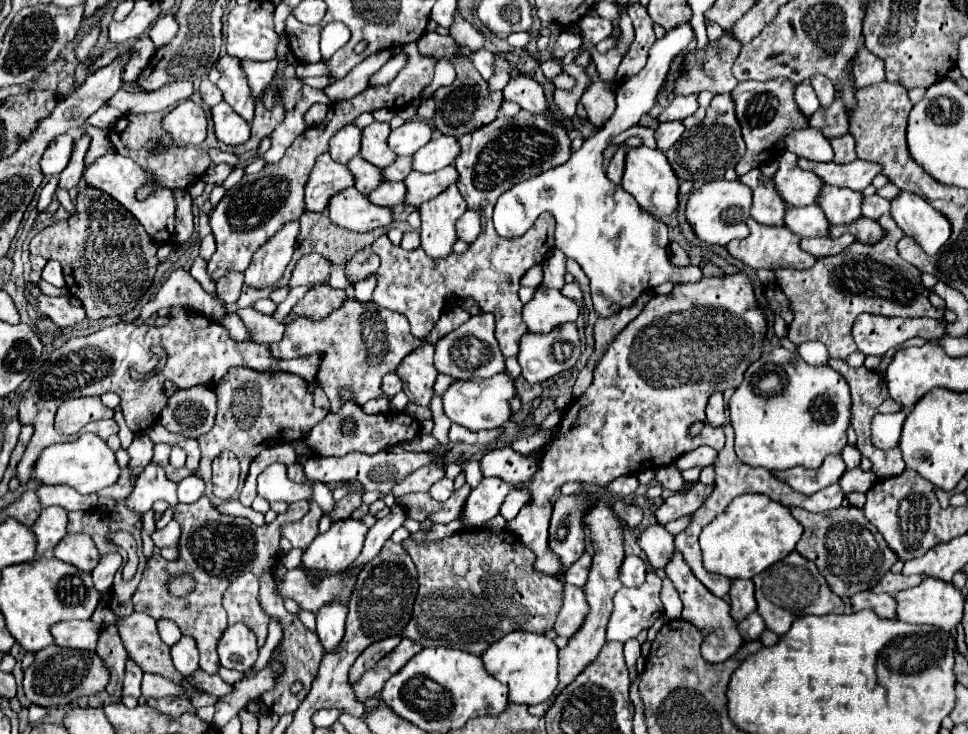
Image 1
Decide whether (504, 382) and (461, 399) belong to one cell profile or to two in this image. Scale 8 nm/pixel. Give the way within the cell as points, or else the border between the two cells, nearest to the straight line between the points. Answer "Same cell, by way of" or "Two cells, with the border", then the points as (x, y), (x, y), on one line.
Same cell, by way of (466, 407)

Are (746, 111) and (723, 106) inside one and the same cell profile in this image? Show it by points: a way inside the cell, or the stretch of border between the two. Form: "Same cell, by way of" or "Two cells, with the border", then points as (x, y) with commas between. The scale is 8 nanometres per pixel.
Two cells, with the border (731, 93), (735, 102), (736, 116), (746, 145), (746, 151), (743, 153), (742, 159), (736, 164), (735, 169)

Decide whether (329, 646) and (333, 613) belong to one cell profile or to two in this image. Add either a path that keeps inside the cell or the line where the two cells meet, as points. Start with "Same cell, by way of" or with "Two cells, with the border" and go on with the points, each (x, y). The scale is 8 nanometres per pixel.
Same cell, by way of (329, 633)

